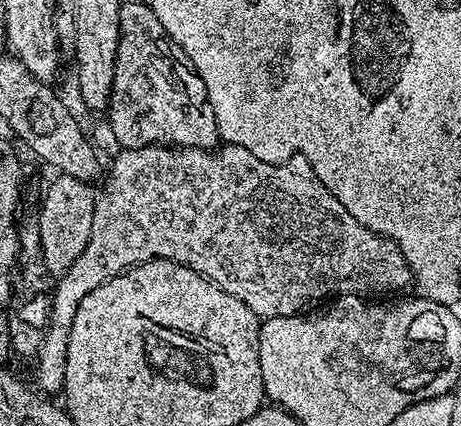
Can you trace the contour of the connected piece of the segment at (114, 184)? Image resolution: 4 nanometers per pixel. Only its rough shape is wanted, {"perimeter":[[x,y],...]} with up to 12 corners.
{"perimeter":[[122,149],[34,364],[80,301],[153,259],[259,320],[412,283],[295,155]]}

